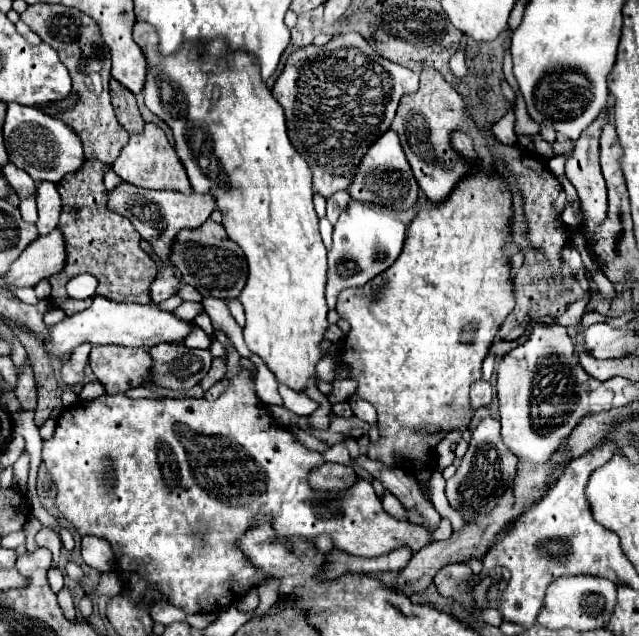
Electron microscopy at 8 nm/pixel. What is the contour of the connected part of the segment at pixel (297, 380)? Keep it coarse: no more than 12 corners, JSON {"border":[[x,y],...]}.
{"border":[[171,54],[145,106],[247,256],[247,348],[319,382],[327,250],[257,58]]}

